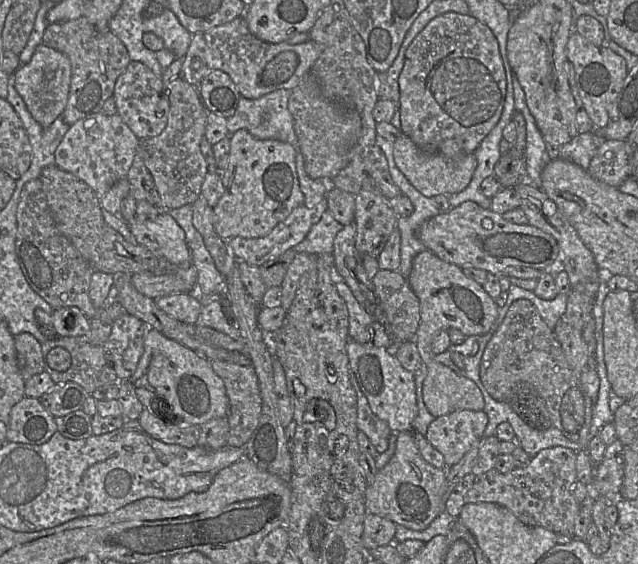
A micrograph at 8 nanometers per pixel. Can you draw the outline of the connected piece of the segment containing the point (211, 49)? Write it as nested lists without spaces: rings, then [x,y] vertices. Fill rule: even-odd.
[[[239,16],[208,31],[192,34],[179,76],[189,84],[196,86],[210,72],[221,70],[227,73],[233,80],[240,96],[248,99],[257,99],[277,89],[292,90],[297,86],[301,77],[311,70],[312,65],[318,59],[322,50],[322,45],[311,40],[299,44],[290,44],[287,41],[279,43],[262,41],[250,32],[245,18]]]

